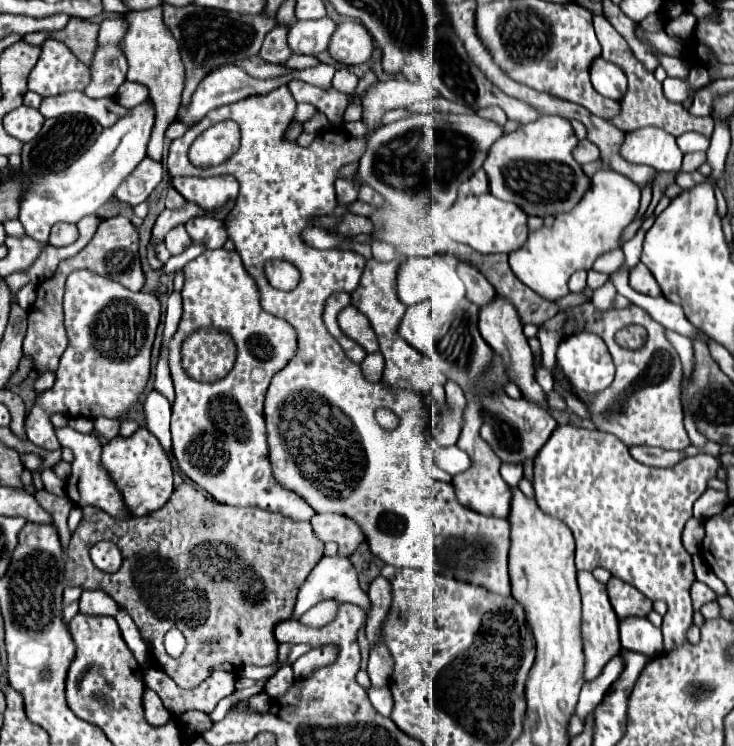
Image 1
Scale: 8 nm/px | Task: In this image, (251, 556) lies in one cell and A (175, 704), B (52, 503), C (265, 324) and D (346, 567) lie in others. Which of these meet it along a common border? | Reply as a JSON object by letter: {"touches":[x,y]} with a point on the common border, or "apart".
{"A":{"touches":[197,684]},"B":{"touches":[69,542]},"C":{"touches":[262,509]},"D":{"touches":[301,586]}}

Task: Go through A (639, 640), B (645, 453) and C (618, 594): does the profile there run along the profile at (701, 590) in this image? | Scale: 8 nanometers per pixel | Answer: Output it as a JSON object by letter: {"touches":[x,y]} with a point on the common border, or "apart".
{"A":{"touches":[662,637]},"B":{"touches":[652,465]},"C":{"touches":[633,587]}}

